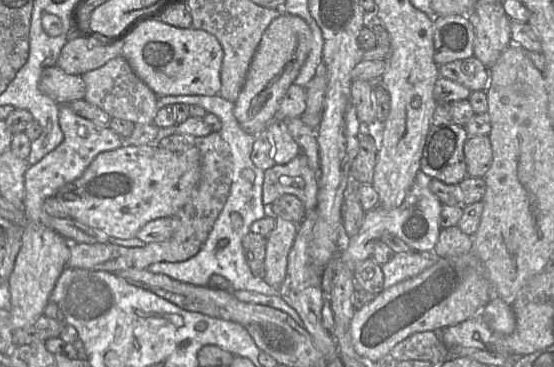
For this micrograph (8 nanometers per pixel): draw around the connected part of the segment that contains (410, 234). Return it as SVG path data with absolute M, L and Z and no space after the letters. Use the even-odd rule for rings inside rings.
M419 171L416 181L408 190L404 201L399 207L384 209L377 206L367 211L357 234L345 240L345 250L341 250L345 260L352 263L354 267L356 264L372 257L376 242L385 233L399 237L414 251L433 252L441 230L439 216L442 203L428 188L427 179L429 178Z

